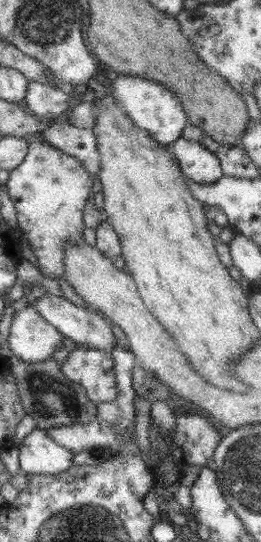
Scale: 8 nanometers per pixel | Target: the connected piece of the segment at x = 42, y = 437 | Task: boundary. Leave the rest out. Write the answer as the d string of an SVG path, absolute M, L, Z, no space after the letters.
M35 427L19 444L20 471L27 475L57 475L73 464L74 453Z

